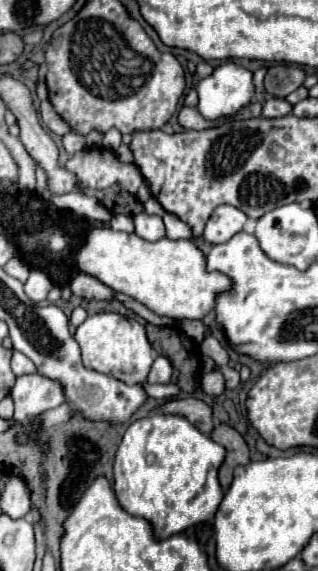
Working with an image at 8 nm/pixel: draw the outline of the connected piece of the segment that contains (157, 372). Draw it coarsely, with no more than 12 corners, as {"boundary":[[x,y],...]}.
{"boundary":[[156,357],[148,383],[170,383],[172,365]]}

